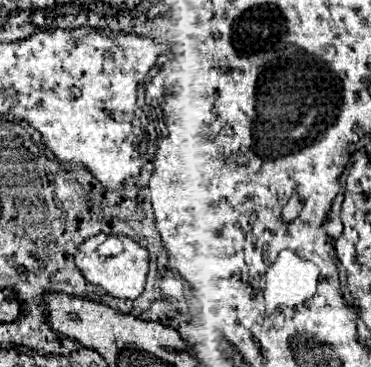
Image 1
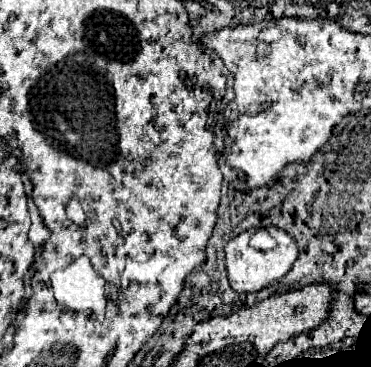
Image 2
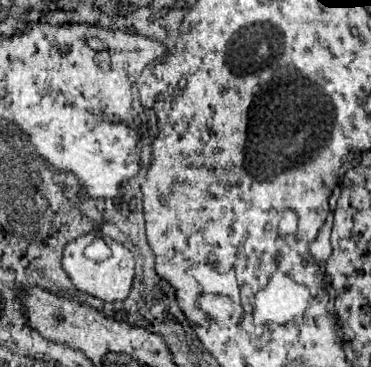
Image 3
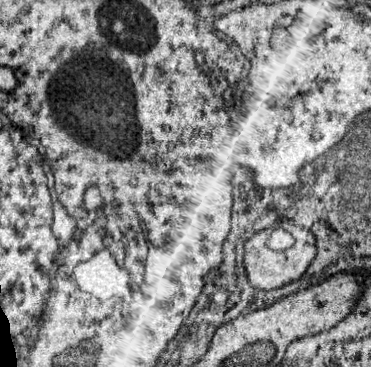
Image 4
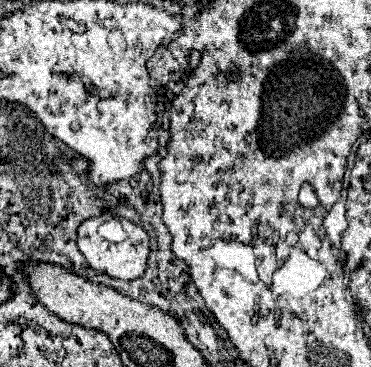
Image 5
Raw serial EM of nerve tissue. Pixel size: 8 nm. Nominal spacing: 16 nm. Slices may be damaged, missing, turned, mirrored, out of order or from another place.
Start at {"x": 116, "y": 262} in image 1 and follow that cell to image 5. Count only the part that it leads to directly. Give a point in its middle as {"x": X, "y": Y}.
{"x": 127, "y": 261}

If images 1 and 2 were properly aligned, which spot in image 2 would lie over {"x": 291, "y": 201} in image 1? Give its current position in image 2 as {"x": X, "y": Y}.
{"x": 78, "y": 207}

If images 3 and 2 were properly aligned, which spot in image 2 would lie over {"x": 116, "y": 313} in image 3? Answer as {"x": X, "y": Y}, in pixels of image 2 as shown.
{"x": 243, "y": 303}

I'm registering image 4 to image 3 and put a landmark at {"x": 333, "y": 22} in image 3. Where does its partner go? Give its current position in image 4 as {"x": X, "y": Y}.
{"x": 47, "y": 0}

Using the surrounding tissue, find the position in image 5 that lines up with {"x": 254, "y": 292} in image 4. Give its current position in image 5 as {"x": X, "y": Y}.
{"x": 140, "y": 283}

